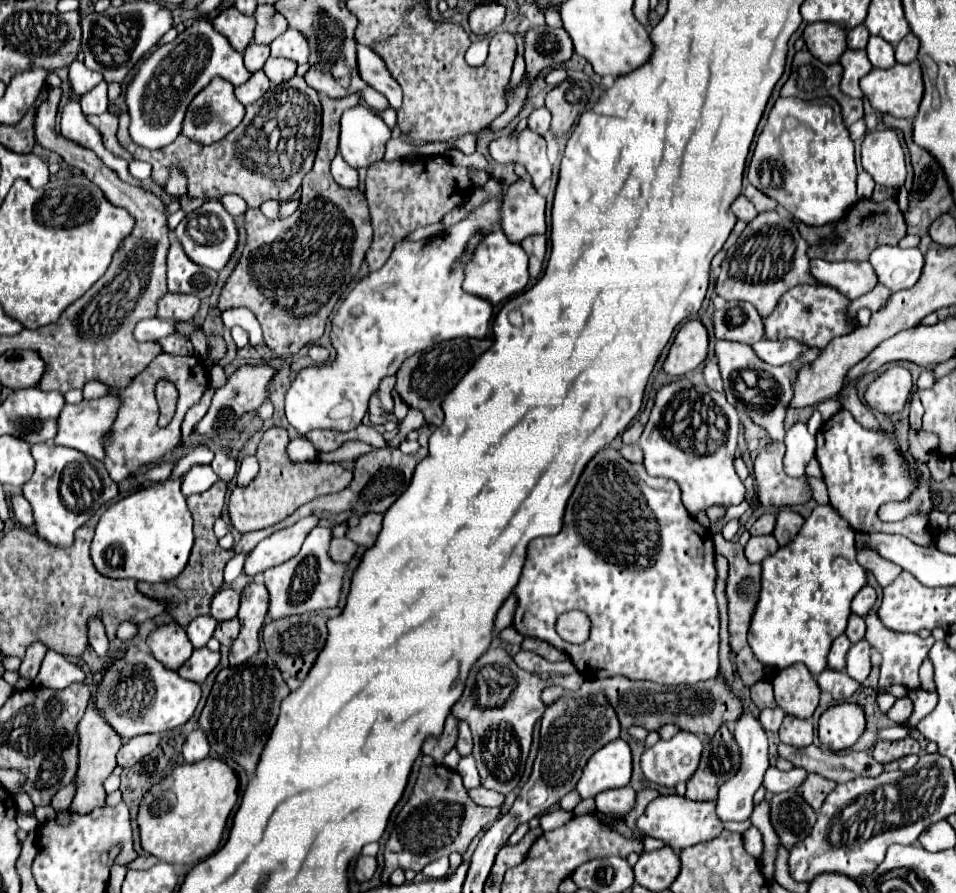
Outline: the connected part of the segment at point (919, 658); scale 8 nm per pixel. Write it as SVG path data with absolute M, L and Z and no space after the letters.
M871 610L865 616L867 622L867 642L871 646L875 646L881 656L883 656L883 664L881 664L881 678L879 678L879 686L889 686L889 684L901 684L901 686L909 686L909 688L917 688L919 686L919 666L923 660L927 660L927 652L931 650L931 646L935 644L935 638L929 636L927 640L919 638L917 634L903 634L903 632L891 632L889 628L883 626L883 622L879 620L877 612Z

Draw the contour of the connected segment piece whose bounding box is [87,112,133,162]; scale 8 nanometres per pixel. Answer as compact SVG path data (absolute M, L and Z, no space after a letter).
M105 112L105 114L101 114L101 116L89 116L87 120L101 132L103 144L105 144L105 148L107 148L109 152L113 152L115 156L119 156L119 158L123 158L123 160L127 160L127 162L133 160L133 156L131 156L127 150L123 150L123 148L119 146L117 138L115 138L115 132L117 132L117 116Z

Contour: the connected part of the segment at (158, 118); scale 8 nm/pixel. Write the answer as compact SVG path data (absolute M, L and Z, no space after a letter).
M197 20L189 30L157 48L139 64L137 74L125 92L127 112L131 116L131 140L149 150L171 144L181 134L181 122L191 98L195 98L215 76L239 86L251 78L251 72L245 68L243 56L231 48L225 36L213 30L209 20Z

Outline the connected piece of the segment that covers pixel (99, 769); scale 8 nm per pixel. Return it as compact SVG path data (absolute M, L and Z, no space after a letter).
M91 700L89 708L87 708L87 712L83 716L83 720L79 722L79 772L75 774L75 782L73 782L75 784L75 796L73 796L73 802L69 806L69 812L87 814L93 808L105 804L103 782L107 780L107 776L117 766L115 756L117 756L119 748L121 748L121 738L103 720L103 716L95 710L95 704Z

